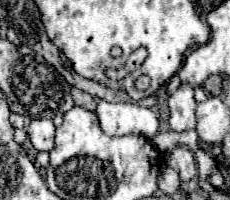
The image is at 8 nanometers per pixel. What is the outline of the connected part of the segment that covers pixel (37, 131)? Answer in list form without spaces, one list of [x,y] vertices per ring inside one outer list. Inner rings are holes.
[[[46,118],[32,120],[28,126],[28,138],[38,152],[40,150],[50,152],[54,148],[54,124],[52,124],[52,120],[46,120]]]

